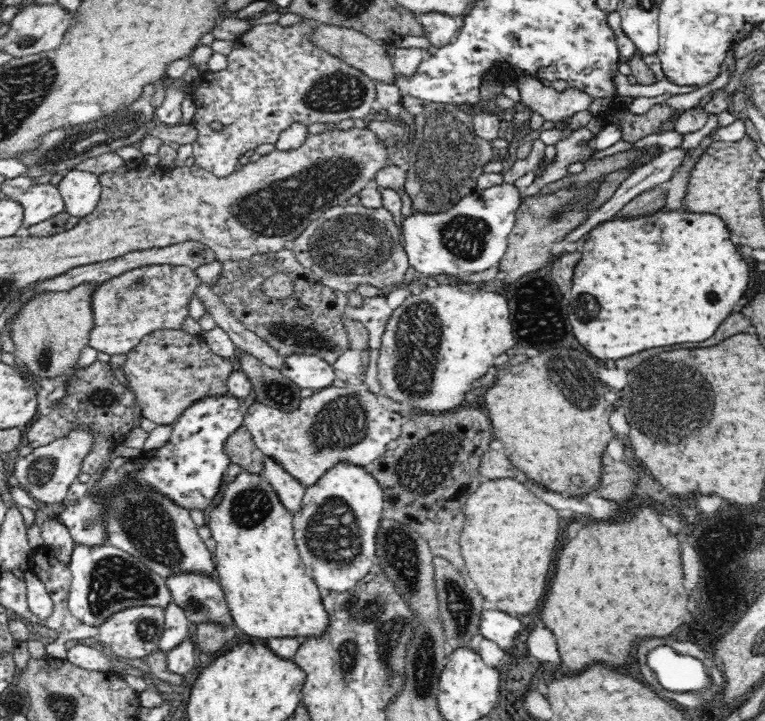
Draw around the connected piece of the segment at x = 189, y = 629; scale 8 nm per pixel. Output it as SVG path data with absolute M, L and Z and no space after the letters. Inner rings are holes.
M174 601L169 602L164 608L165 629L159 640L158 648L165 653L193 635L193 625L187 619L186 613Z

